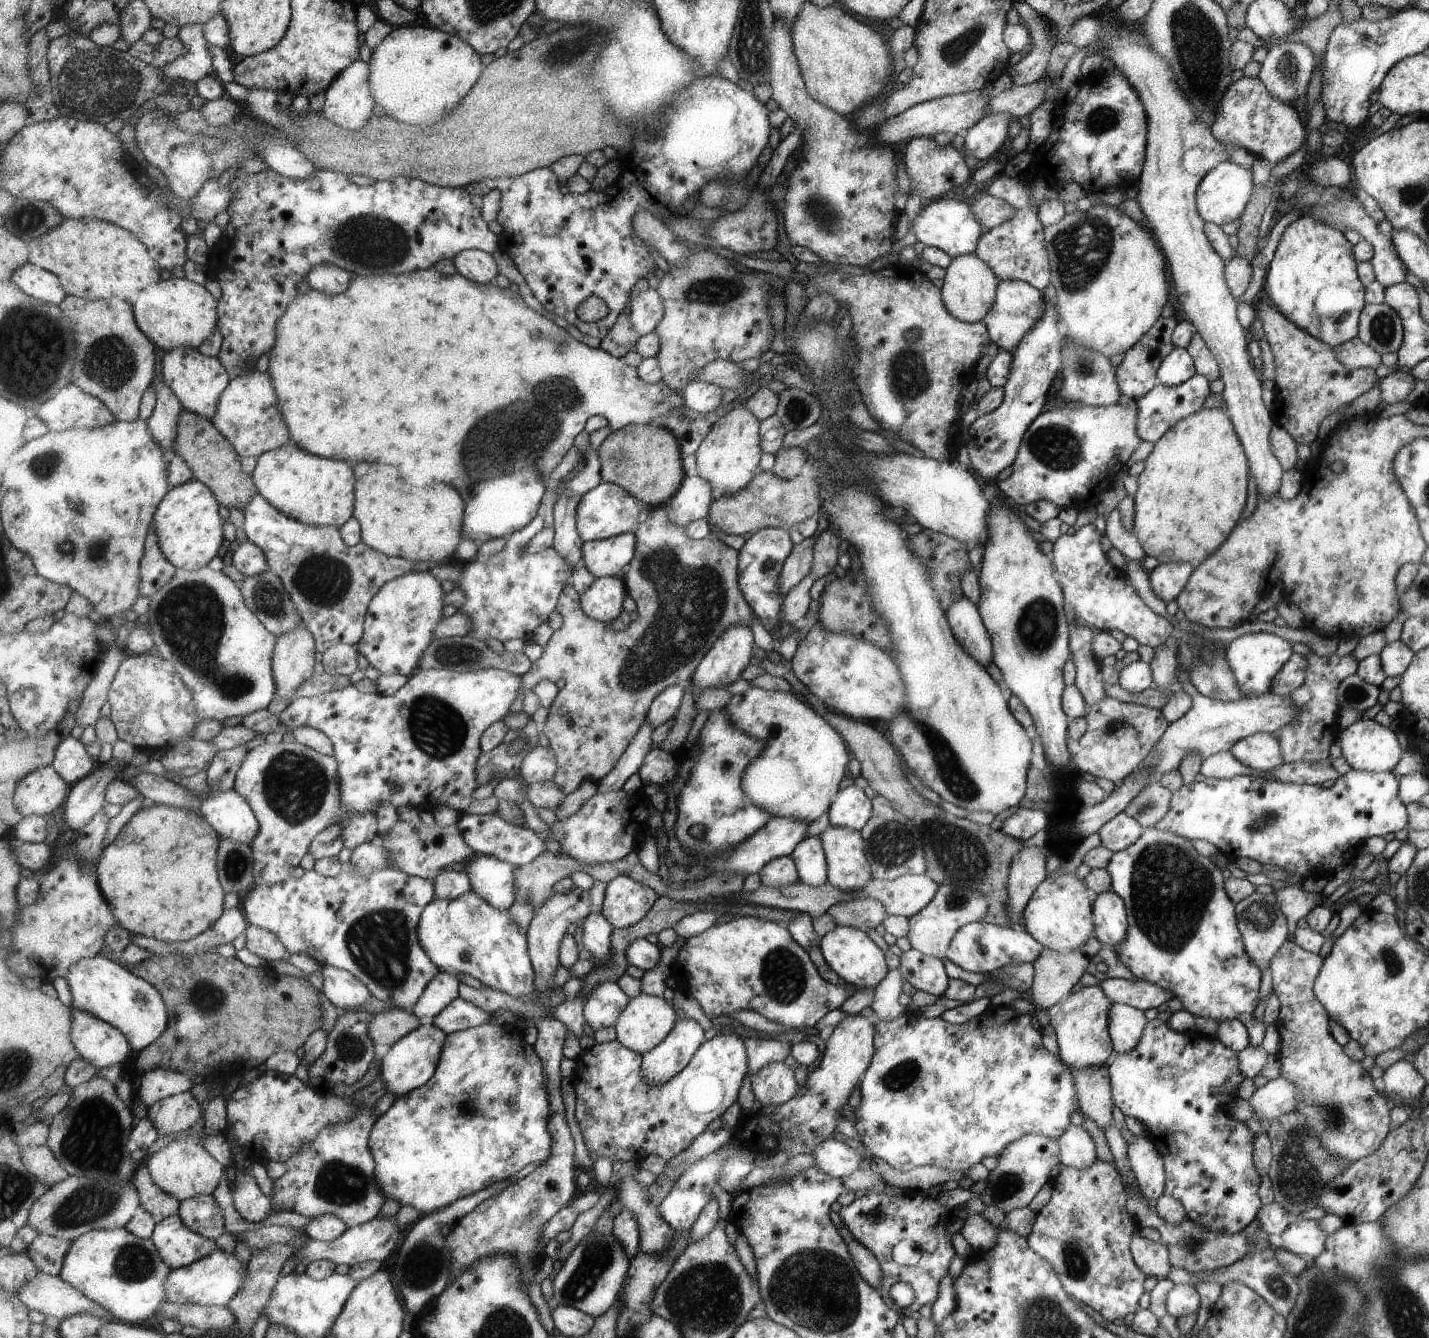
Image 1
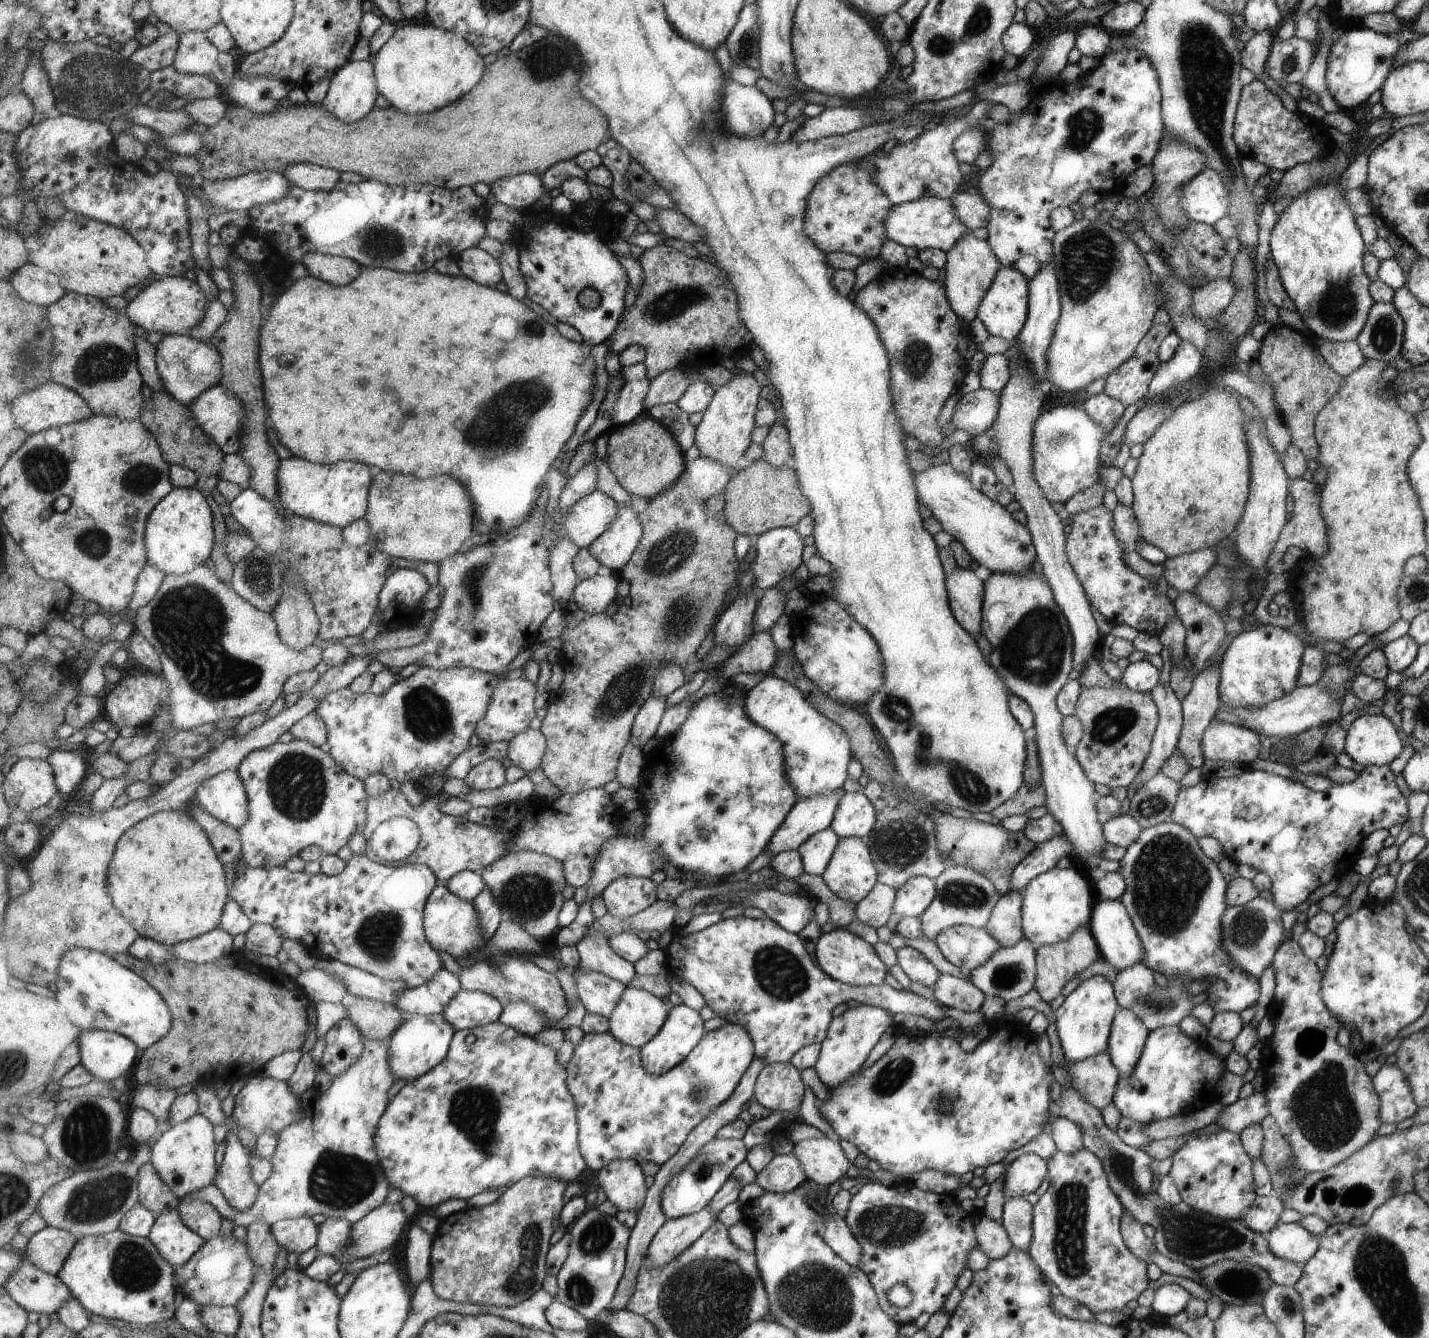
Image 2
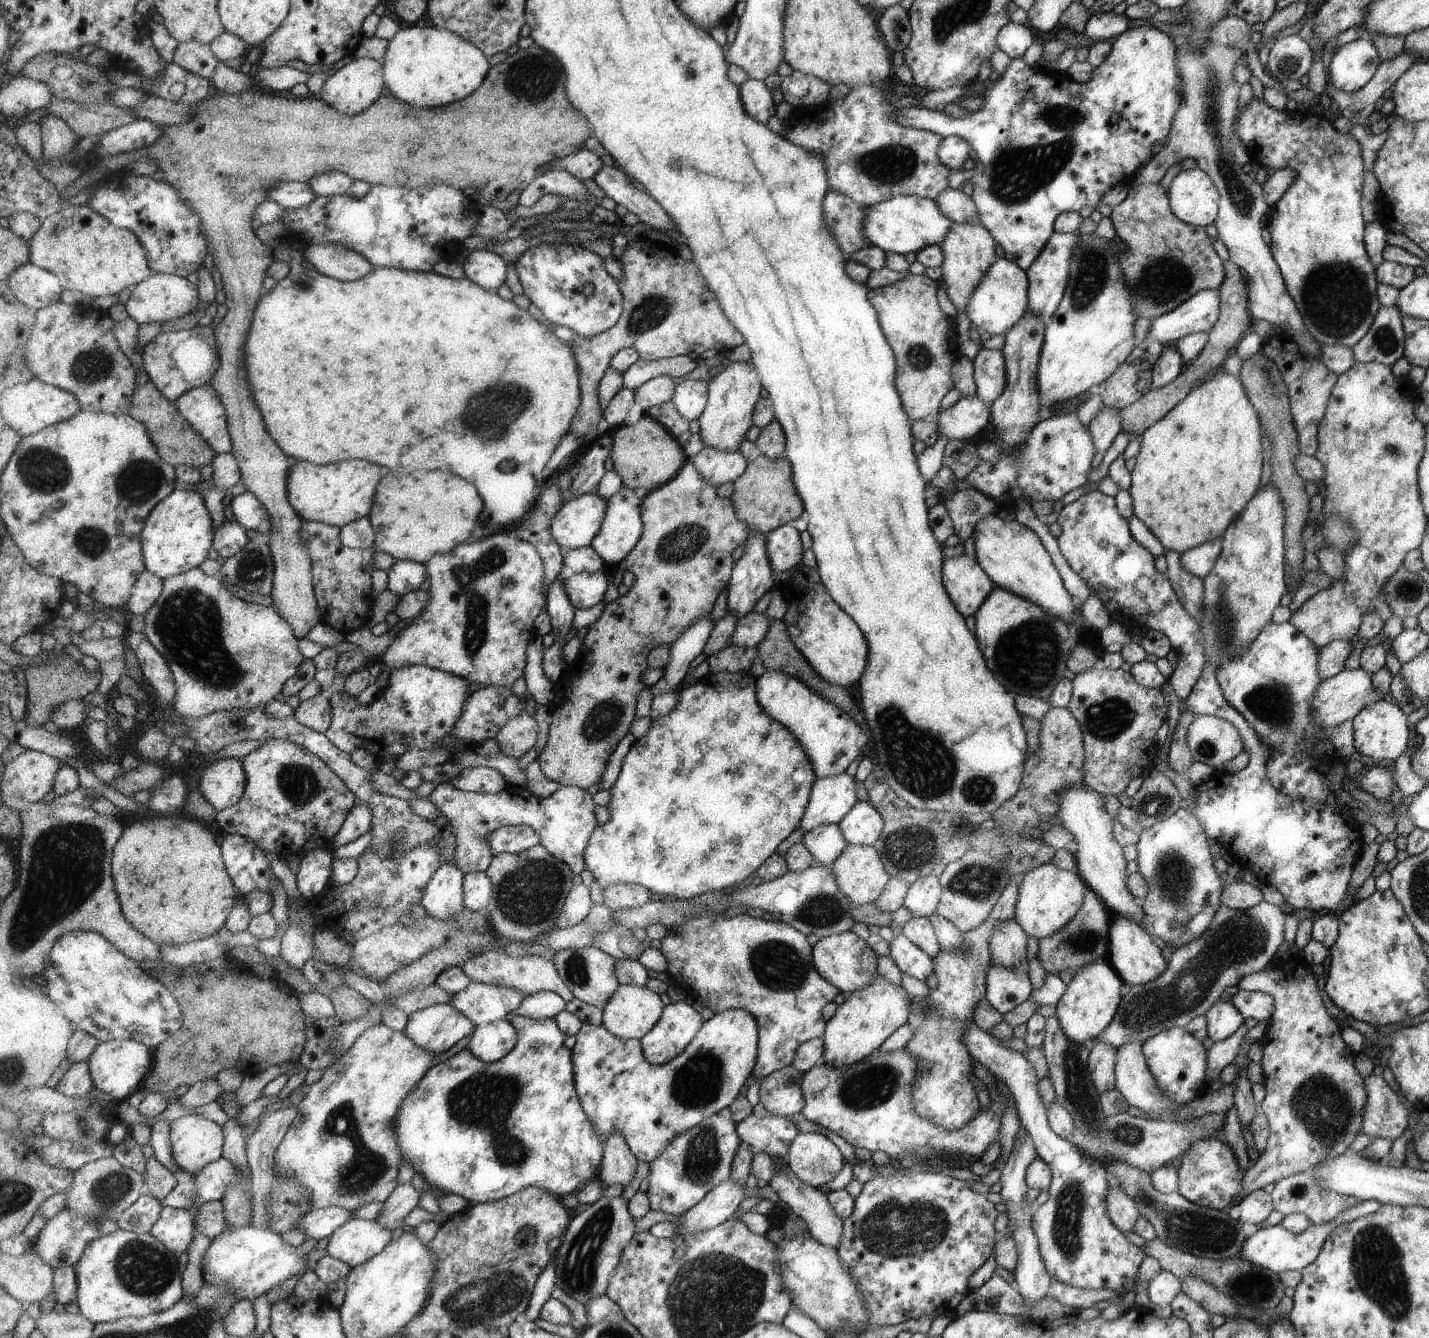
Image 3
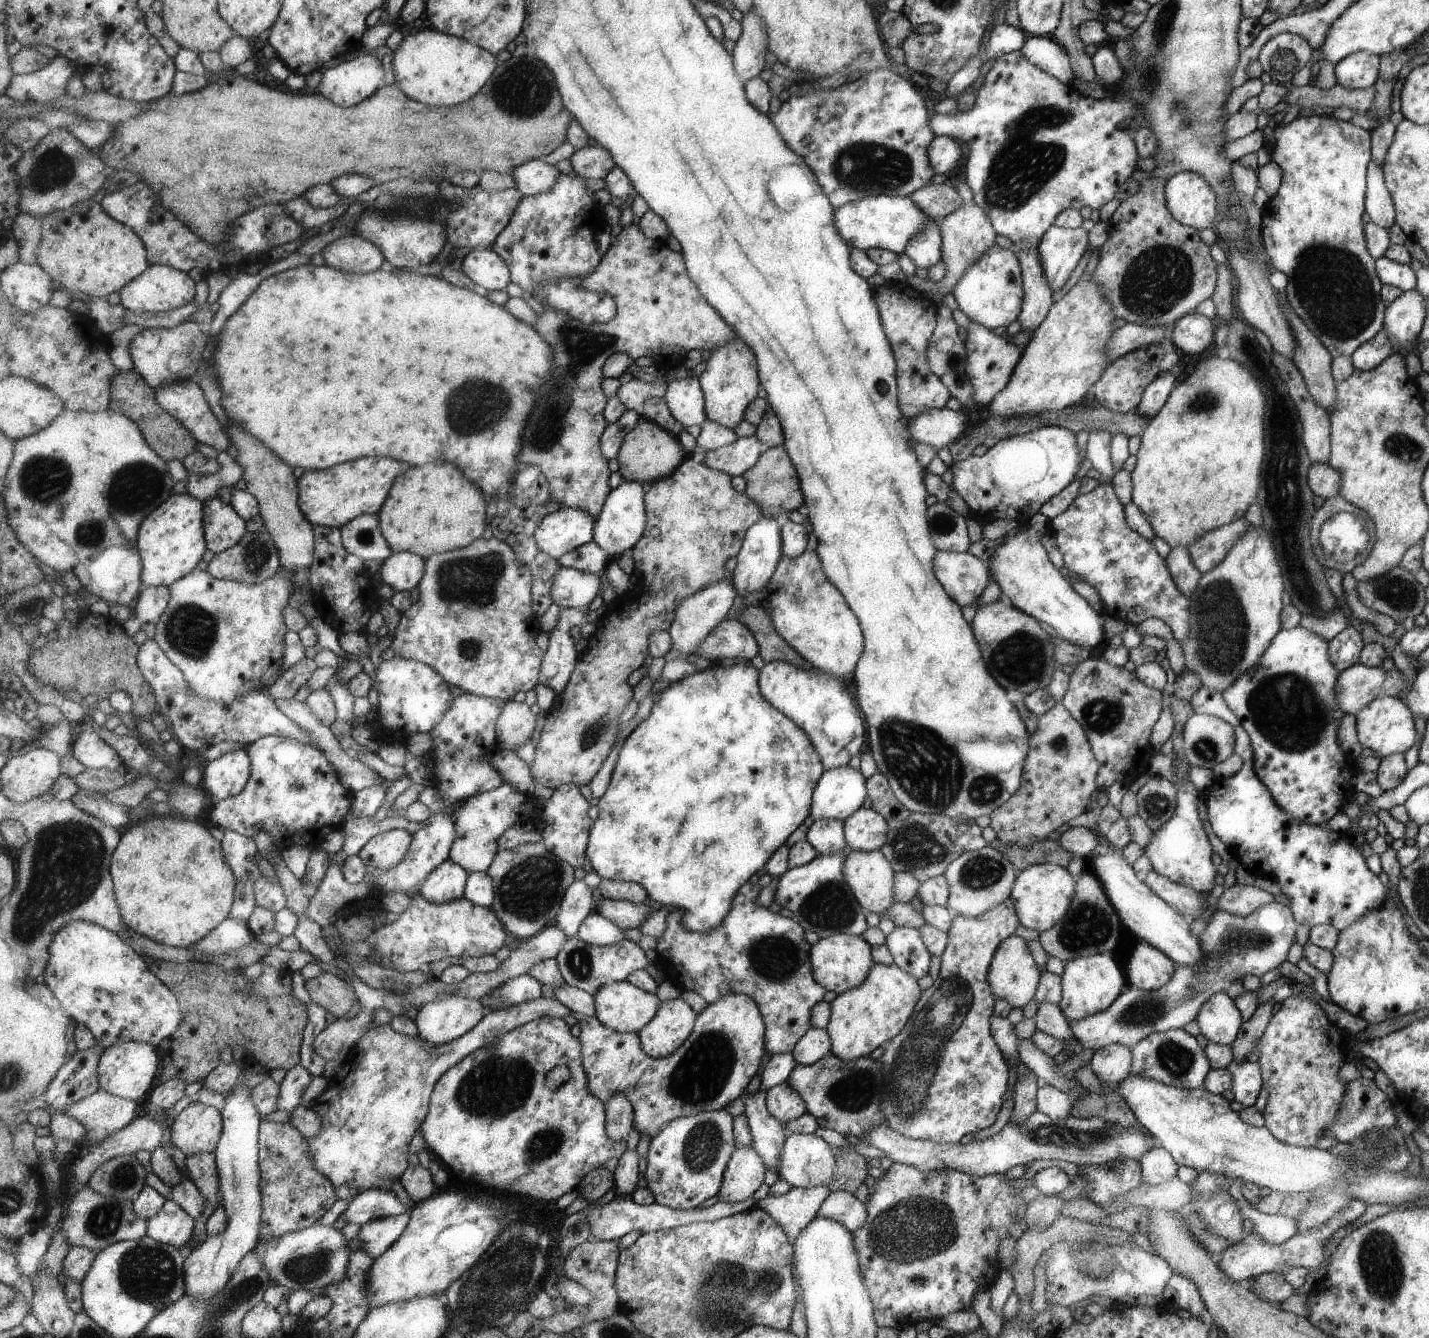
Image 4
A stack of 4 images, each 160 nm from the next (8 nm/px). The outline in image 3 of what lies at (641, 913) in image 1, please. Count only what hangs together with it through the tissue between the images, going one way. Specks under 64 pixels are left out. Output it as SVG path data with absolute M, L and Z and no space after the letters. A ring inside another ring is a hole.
M619 883L605 889L606 905L614 910L642 907L647 904L653 896L653 891L637 883Z

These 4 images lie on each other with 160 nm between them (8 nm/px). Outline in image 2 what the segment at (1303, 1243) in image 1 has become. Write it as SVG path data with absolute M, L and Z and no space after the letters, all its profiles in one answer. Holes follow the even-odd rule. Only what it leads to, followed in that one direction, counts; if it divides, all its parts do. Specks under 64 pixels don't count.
M1299 1223L1275 1225L1265 1237L1274 1256L1300 1266L1318 1250L1318 1235L1305 1230Z

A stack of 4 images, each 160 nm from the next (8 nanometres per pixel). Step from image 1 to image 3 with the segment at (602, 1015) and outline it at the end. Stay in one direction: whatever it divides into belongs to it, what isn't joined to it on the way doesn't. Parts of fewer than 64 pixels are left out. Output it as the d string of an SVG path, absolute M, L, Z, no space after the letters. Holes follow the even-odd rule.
M593 946L563 949L554 956L557 970L564 983L574 992L574 996L586 1003L597 1004L601 1008L604 1008L606 1002L619 988L620 980L617 974L619 961L621 960Z

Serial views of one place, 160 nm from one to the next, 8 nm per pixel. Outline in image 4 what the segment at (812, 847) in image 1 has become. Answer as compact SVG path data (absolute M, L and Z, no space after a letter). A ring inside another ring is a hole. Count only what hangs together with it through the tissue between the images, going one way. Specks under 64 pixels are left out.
M817 819L809 826L804 839L819 855L835 854L847 850L843 821Z

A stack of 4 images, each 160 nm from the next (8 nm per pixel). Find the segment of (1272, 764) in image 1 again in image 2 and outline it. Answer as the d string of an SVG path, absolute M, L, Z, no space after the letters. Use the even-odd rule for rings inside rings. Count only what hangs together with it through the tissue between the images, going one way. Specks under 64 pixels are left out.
M1211 723L1202 732L1200 747L1204 760L1249 766L1259 756L1259 735L1237 725Z

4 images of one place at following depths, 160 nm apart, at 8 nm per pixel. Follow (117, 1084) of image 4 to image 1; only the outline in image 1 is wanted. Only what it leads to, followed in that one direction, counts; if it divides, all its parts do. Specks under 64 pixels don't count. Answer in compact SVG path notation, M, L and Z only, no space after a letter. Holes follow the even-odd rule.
M74 1010L73 1037L80 1056L98 1069L123 1064L131 1053L130 1040L112 1024L91 1013Z

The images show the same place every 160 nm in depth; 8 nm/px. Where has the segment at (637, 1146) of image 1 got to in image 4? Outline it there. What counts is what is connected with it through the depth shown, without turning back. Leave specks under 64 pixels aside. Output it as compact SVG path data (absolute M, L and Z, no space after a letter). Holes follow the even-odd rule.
M729 993L723 995L717 1002L713 1004L708 1004L706 1008L698 1014L698 1019L695 1023L694 1031L691 1033L691 1036L687 1038L685 1044L678 1051L675 1051L673 1054L669 1056L654 1059L652 1056L649 1056L642 1049L642 1042L638 1036L638 1033L620 1033L615 1029L609 1028L607 1025L604 1025L602 1021L600 1021L596 1016L590 1017L587 1015L582 1016L579 1020L579 1026L581 1027L580 1039L582 1040L582 1051L584 1056L584 1067L586 1068L590 1091L598 1096L604 1104L608 1100L611 1100L611 1097L615 1093L623 1093L628 1096L628 1099L633 1103L635 1109L635 1126L636 1130L639 1133L639 1137L641 1135L648 1135L650 1140L653 1140L656 1136L659 1136L659 1133L662 1130L665 1130L667 1126L669 1126L670 1122L673 1122L675 1119L681 1117L690 1117L691 1115L695 1116L703 1111L720 1111L725 1108L725 1106L729 1106L733 1100L737 1100L737 1098L742 1098L746 1094L747 1086L749 1086L749 1082L755 1078L755 1074L761 1070L761 1064L763 1064L763 1058L767 1058L765 1054L767 1054L766 1049L766 1022L764 1020L763 1013L761 1012L760 1006L757 1004L757 1001L754 998L751 998L749 995L744 995L743 993Z

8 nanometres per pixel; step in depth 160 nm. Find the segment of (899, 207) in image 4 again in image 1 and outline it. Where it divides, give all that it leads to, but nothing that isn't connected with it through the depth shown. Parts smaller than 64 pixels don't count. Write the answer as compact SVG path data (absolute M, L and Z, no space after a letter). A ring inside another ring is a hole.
M933 198L933 202L921 209L913 222L916 240L925 247L941 249L950 257L975 252L978 240L981 239L981 226L970 204L949 198Z

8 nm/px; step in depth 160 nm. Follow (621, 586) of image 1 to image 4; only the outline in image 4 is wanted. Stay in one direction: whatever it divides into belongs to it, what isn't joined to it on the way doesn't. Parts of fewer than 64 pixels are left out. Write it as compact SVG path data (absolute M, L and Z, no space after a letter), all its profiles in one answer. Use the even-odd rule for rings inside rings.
M562 566L555 575L552 597L561 608L580 609L589 606L599 592L600 574Z

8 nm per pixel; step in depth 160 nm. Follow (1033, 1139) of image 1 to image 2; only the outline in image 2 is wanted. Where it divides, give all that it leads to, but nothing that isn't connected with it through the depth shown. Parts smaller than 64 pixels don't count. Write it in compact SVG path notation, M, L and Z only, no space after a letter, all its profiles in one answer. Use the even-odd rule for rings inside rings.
M1035 1153L1014 1155L1002 1175L1002 1191L1005 1200L1034 1192L1046 1176L1046 1162Z

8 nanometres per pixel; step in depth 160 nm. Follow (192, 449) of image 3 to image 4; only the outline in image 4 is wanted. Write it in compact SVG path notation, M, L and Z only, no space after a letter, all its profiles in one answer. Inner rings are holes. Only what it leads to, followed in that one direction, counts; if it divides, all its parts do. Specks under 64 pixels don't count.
M119 371L112 380L112 399L110 404L111 410L116 413L127 415L133 419L142 429L142 433L146 436L147 442L154 448L155 452L163 460L185 460L189 455L197 452L198 440L193 433L171 413L164 409L156 399L156 390L147 384L147 381L141 373L133 371Z

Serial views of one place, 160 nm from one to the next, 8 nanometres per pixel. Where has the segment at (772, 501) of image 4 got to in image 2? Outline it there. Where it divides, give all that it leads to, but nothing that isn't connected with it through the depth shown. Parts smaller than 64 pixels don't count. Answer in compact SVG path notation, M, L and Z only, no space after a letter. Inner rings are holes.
M764 458L746 464L745 469L733 474L724 488L724 500L723 510L730 525L739 534L749 536L761 536L777 527L792 527L810 512L810 503L803 496L794 469L791 466L785 469L775 468Z

